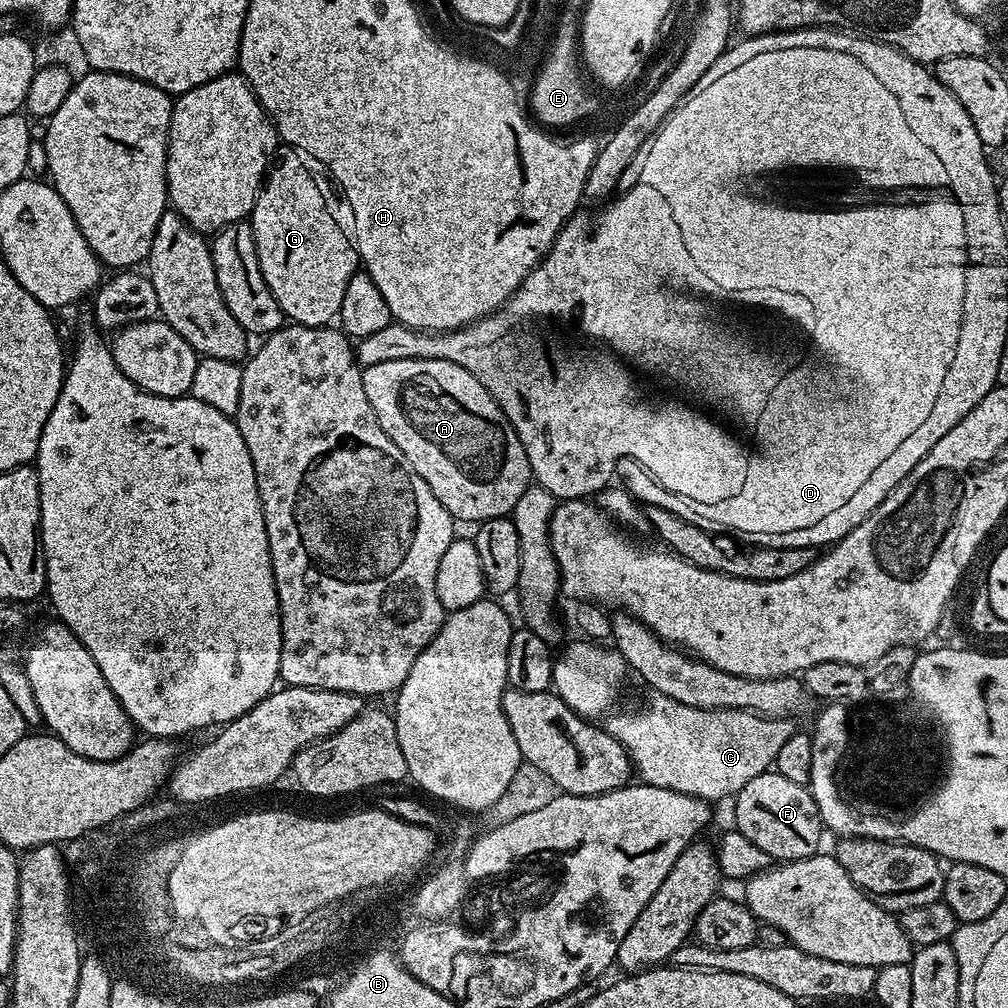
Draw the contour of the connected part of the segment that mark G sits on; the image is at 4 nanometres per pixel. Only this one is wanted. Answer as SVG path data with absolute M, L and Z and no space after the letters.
M291 146L283 150L284 157L269 167L260 185L250 217L258 266L262 266L270 294L291 323L322 328L339 317L346 282L357 271L348 248L350 236L341 221L332 217L319 182L304 165L305 157Z

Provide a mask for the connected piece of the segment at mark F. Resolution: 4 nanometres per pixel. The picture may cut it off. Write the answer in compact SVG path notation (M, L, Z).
M775 770L758 774L758 778L750 778L746 786L736 793L735 831L740 832L758 850L762 850L776 862L792 863L802 858L817 855L824 827L818 814L818 806L814 802L811 791L798 782L790 782Z

